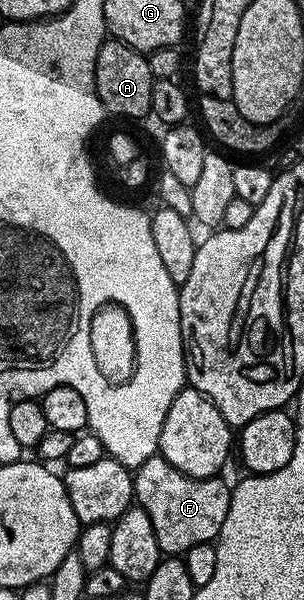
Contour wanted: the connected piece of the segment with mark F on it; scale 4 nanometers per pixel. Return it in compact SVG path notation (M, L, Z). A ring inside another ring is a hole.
M159 454L142 462L142 466L134 472L135 503L144 508L146 514L150 514L150 522L154 522L154 534L158 538L161 553L169 557L179 557L199 544L213 543L222 530L222 522L226 522L226 510L230 510L231 497L229 485L224 485L220 478L199 480L193 476L187 476L174 466L170 466L170 462L166 462Z

